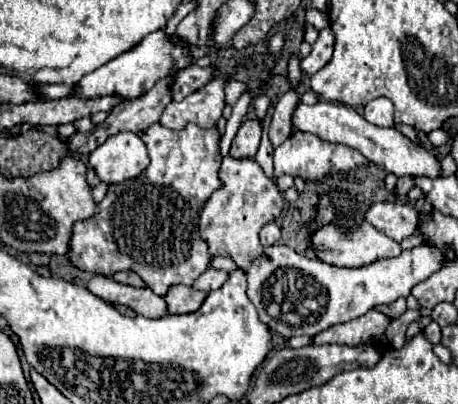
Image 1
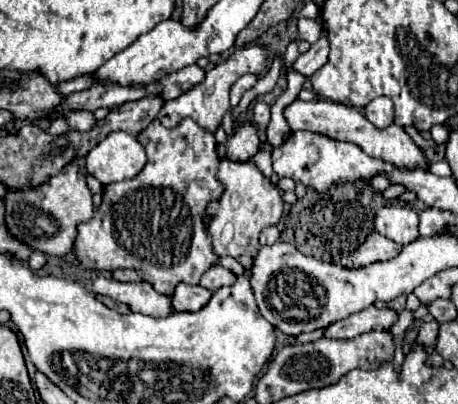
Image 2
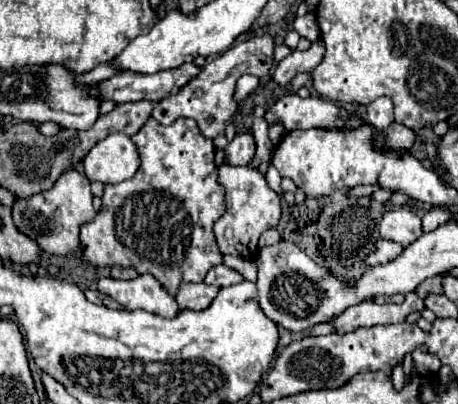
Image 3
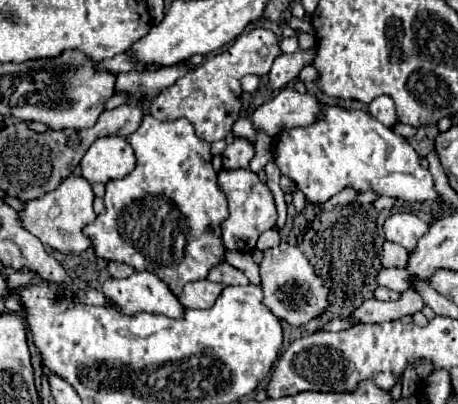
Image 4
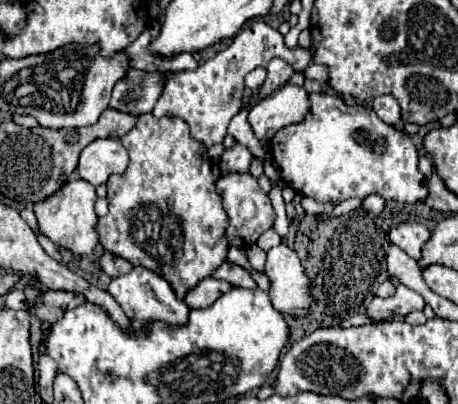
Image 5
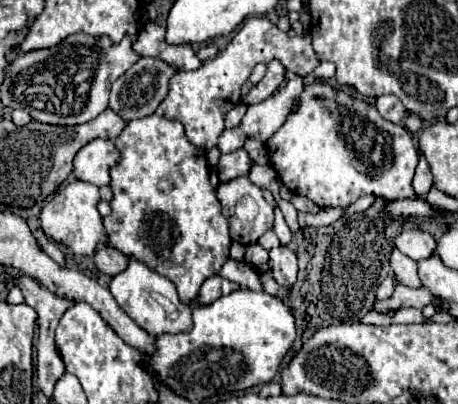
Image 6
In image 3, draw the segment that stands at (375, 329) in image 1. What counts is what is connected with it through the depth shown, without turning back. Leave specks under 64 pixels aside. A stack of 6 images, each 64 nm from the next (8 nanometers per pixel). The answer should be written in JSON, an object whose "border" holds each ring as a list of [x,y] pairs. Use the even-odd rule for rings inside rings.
{"border":[[[416,292],[406,294],[402,304],[376,304],[374,300],[360,302],[346,312],[342,312],[336,320],[336,332],[352,332],[358,326],[376,326],[376,324],[396,324],[404,322],[404,318],[412,312],[420,312],[424,302]]]}

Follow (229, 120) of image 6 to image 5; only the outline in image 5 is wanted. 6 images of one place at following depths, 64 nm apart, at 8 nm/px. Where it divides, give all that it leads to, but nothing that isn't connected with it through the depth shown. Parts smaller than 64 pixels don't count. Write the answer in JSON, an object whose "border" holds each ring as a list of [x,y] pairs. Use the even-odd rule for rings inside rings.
{"border":[[[242,108],[242,110],[230,120],[230,124],[228,124],[228,134],[234,136],[236,142],[244,144],[244,146],[252,152],[254,158],[264,160],[264,148],[262,148],[260,140],[254,136],[254,132],[252,132],[248,120],[246,120],[246,108]]]}

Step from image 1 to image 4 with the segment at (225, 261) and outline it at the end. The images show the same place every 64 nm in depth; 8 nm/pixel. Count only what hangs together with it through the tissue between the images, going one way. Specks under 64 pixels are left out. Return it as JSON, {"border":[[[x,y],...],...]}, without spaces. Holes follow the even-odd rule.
{"border":[[[226,252],[226,262],[232,264],[234,268],[242,270],[252,284],[258,284],[260,286],[258,266],[254,264],[254,260],[252,260],[252,256],[248,252]]]}

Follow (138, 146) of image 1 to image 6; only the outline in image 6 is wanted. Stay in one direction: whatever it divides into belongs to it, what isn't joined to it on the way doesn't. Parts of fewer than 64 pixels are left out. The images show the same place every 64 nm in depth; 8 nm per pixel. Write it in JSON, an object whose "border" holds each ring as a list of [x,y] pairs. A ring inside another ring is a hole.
{"border":[[[92,140],[74,158],[74,176],[94,186],[106,186],[108,170],[118,162],[118,150],[112,140]]]}

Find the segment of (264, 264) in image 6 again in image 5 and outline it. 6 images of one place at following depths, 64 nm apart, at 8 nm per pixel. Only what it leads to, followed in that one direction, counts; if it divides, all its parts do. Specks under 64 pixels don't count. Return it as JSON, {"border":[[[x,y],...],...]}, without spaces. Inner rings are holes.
{"border":[[[256,244],[252,248],[248,248],[248,260],[252,264],[252,268],[256,268],[258,272],[264,272],[264,262],[266,262],[266,252],[262,248],[258,248]]]}

